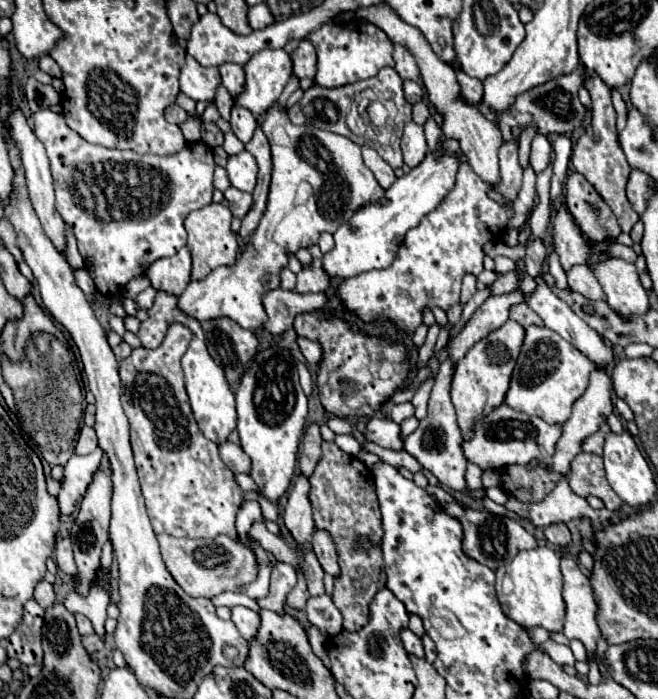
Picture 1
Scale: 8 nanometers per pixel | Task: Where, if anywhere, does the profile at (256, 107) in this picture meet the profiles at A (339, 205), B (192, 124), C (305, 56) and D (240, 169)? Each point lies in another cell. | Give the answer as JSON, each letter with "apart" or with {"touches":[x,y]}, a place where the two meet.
{"A":{"touches":[269,106]},"B":"apart","C":{"touches":[292,63]},"D":"apart"}

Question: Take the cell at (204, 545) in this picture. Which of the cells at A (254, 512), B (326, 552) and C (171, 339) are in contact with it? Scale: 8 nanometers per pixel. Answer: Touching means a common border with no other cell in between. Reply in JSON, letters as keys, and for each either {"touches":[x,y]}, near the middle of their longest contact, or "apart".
{"A":{"touches":[240,541]},"B":"apart","C":{"touches":[196,538]}}

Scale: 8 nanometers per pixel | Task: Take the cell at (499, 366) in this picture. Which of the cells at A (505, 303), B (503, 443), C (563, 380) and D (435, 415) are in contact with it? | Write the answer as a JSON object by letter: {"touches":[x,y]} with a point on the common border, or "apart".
{"A":{"touches":[480,339]},"B":{"touches":[482,417]},"C":{"touches":[514,365]},"D":{"touches":[453,404]}}

